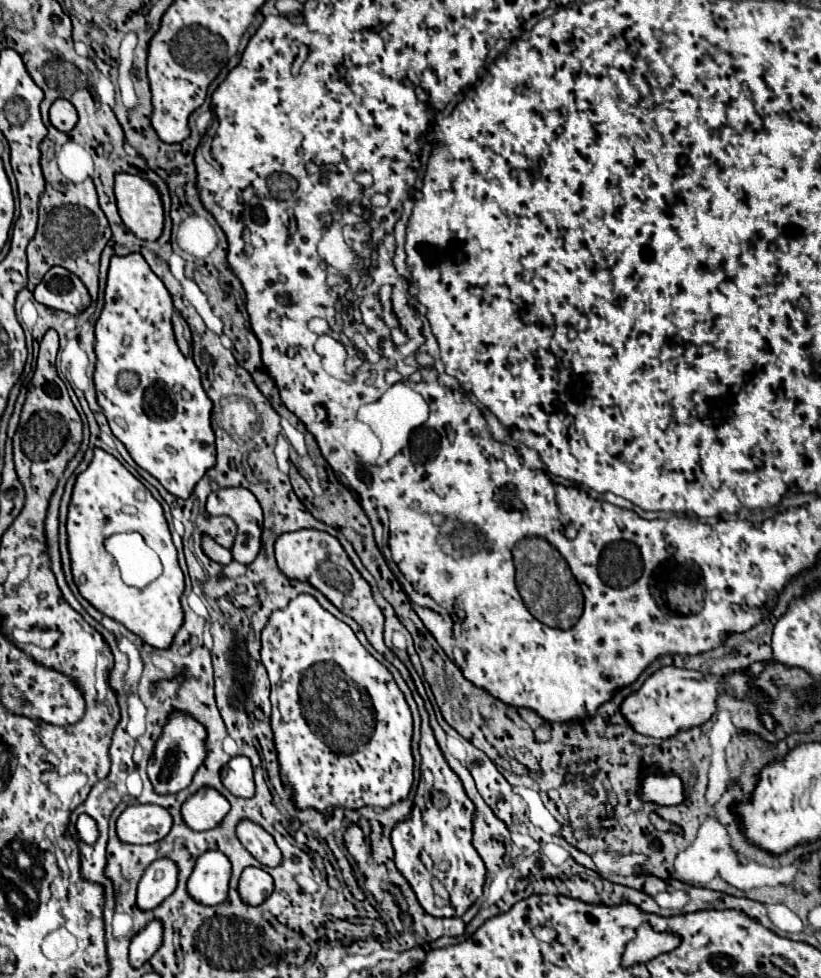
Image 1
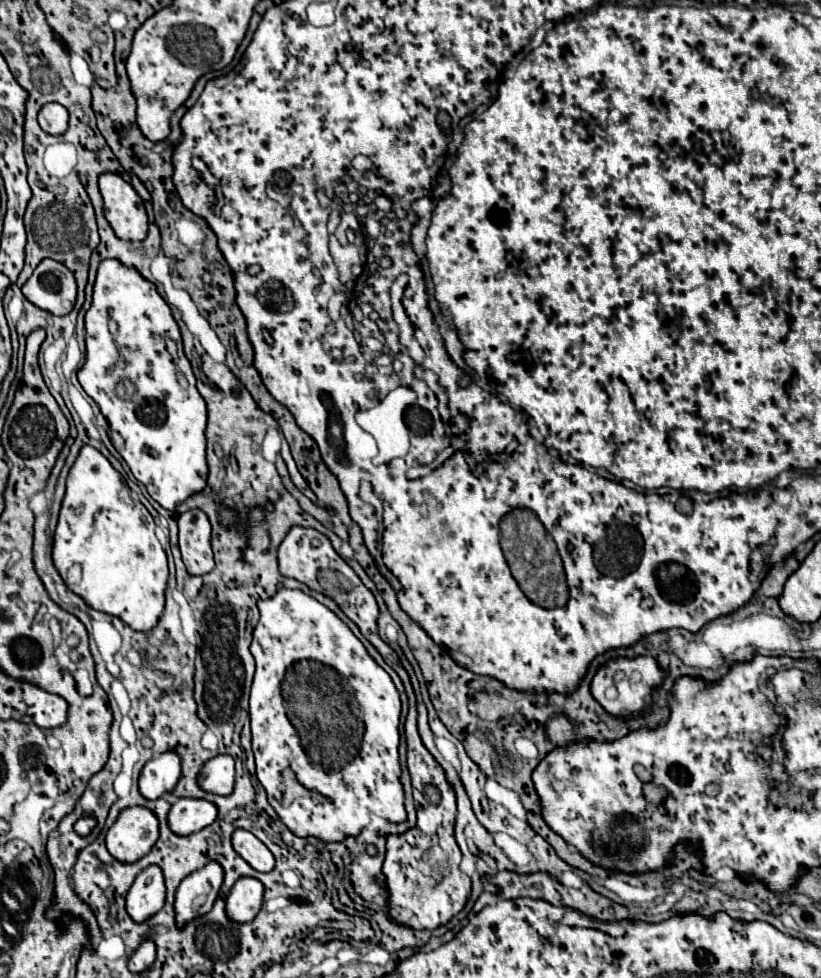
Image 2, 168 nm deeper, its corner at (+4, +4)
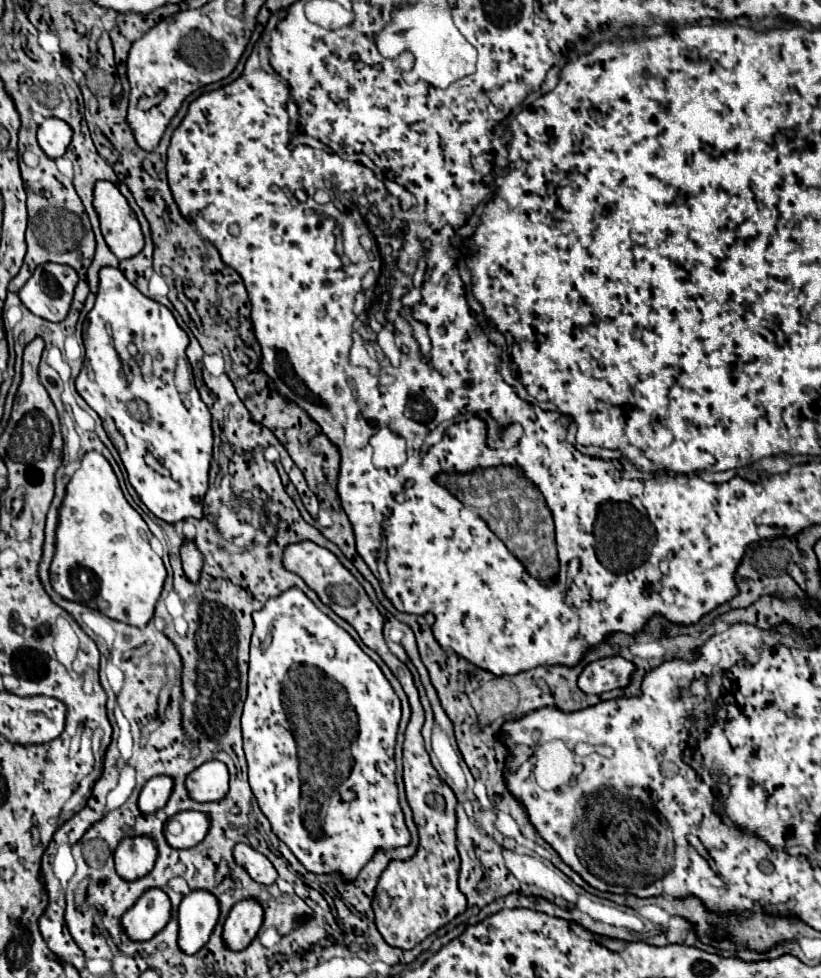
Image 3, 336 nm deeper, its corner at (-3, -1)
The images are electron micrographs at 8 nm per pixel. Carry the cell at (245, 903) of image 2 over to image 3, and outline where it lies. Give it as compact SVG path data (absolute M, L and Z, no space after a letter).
M256 901L236 903L224 923L222 939L232 951L246 949L262 927L262 907Z

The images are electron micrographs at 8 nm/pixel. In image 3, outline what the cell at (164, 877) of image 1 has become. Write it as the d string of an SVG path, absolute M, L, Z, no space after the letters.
M150 889L144 893L134 907L130 907L120 925L132 941L148 941L160 933L170 921L170 901L168 895L160 889Z

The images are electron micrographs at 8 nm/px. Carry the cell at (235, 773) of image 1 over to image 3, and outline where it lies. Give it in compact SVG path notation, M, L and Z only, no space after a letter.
M206 761L186 777L188 797L206 803L220 801L228 793L228 769L222 761Z

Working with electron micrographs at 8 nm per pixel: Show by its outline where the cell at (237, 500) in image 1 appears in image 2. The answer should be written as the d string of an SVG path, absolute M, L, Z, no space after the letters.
M187 510L179 516L179 548L191 575L204 575L215 567L211 548L211 524L203 510Z

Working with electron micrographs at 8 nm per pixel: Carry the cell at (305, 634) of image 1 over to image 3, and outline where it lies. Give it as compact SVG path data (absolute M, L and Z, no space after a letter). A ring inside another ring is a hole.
M292 587L284 591L282 595L268 599L266 605L252 613L254 619L254 631L250 639L250 661L248 661L248 695L244 701L242 711L242 745L244 755L248 761L248 783L254 793L254 799L260 807L260 811L268 817L272 825L272 833L288 845L288 849L296 855L296 859L306 867L306 871L322 875L338 875L344 883L350 883L358 877L362 867L374 857L376 851L388 851L394 847L404 847L410 843L410 831L404 823L404 814L398 803L398 787L394 779L394 743L396 743L396 731L400 723L400 701L380 671L380 667L358 647L358 643L340 627L336 625L326 613L322 613L298 587ZM302 763L308 763L308 769L304 769Z

